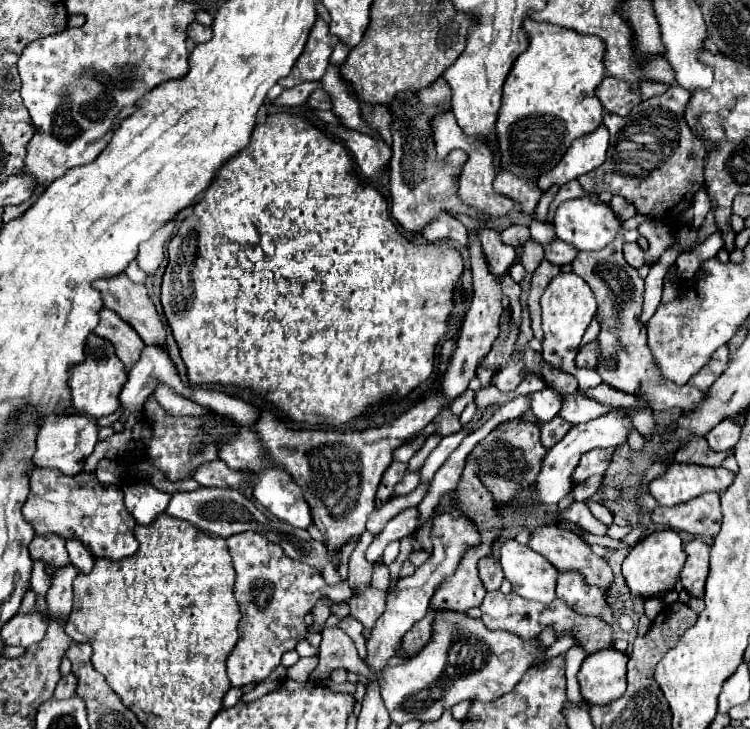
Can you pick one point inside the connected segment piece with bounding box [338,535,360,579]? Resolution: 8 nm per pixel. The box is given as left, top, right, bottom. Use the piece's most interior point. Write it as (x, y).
(345, 551)

